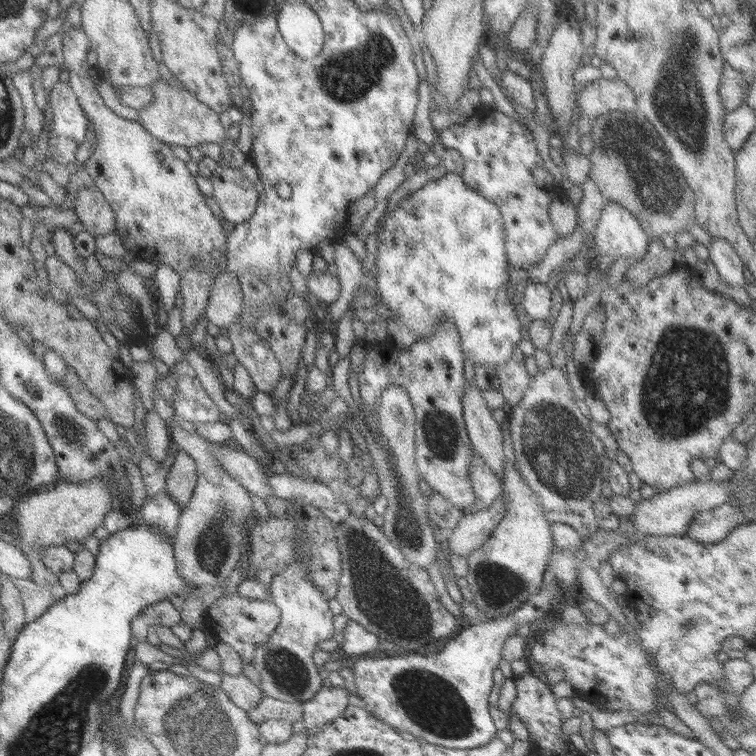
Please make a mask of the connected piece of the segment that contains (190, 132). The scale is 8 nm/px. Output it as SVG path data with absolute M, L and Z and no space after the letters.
M158 76L149 88L151 102L139 110L138 124L153 139L169 146L183 146L185 149L206 143L220 145L227 140L227 134L219 123L218 115L196 100L176 81L165 81Z

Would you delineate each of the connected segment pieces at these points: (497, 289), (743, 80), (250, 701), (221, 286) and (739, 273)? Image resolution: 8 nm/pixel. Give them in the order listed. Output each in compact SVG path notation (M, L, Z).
M445 170L441 179L430 180L408 194L398 208L390 212L385 210L383 224L376 231L373 290L386 313L412 332L415 340L432 336L440 320L448 320L459 337L462 355L469 362L493 368L505 364L512 350L522 341L522 327L508 298L512 281L503 248L503 225L498 208L467 188L460 176Z
M724 63L719 78L717 96L723 106L723 112L731 112L743 103L748 90L748 78Z
M220 673L220 687L227 695L229 702L237 706L237 708L241 708L243 711L249 712L263 698L256 683L251 683L242 674L229 675Z
M225 270L212 278L208 301L204 308L210 327L221 330L238 318L242 308L242 292L235 275Z
M712 239L708 257L723 284L727 284L729 288L741 288L745 285L744 266L735 250L725 240Z

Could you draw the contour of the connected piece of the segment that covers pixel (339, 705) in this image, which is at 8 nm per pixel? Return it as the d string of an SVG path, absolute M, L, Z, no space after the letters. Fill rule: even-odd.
M321 686L313 698L303 702L301 706L300 718L304 728L312 732L341 716L348 706L348 694L350 692L344 686Z

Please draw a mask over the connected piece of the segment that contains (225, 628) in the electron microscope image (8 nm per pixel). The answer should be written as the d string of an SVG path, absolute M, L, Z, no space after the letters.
M237 592L218 597L205 611L205 632L217 644L225 644L237 653L241 662L251 664L254 653L264 646L279 622L279 610L269 600L247 600Z

